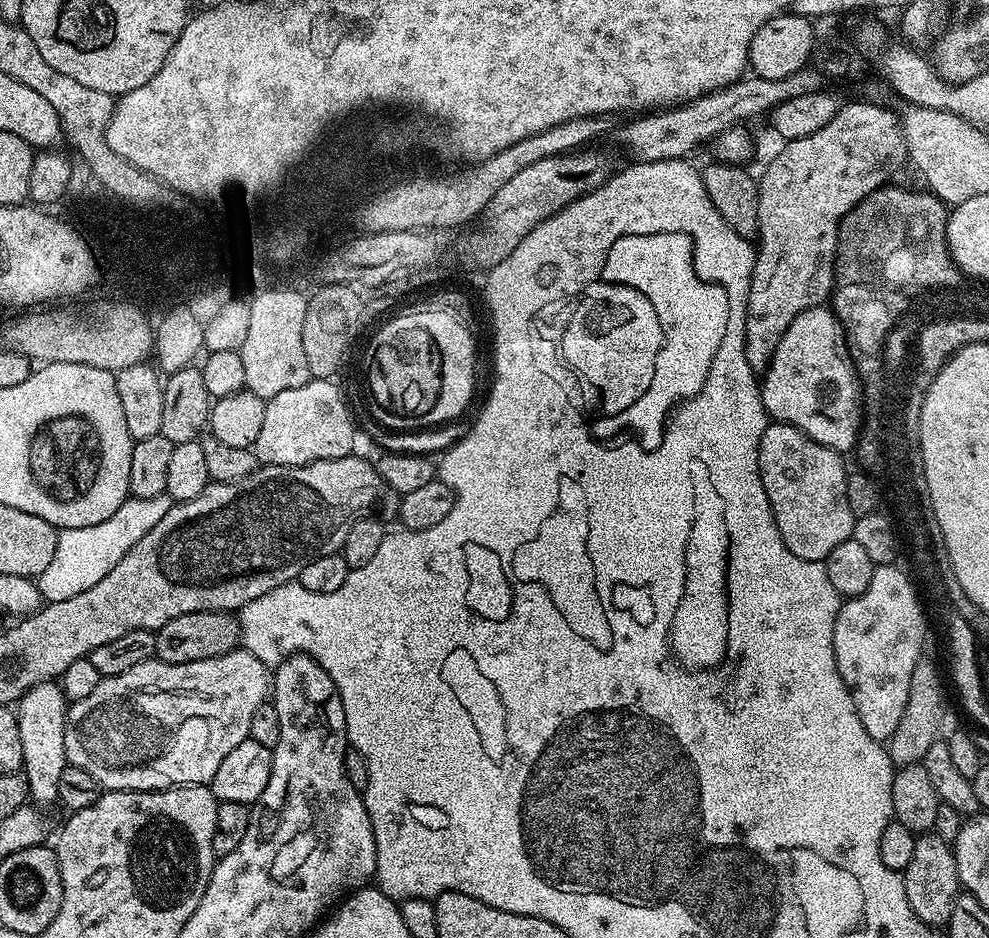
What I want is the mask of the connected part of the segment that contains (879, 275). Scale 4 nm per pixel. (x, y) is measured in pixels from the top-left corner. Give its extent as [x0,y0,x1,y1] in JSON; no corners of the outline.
[834,186,959,304]

